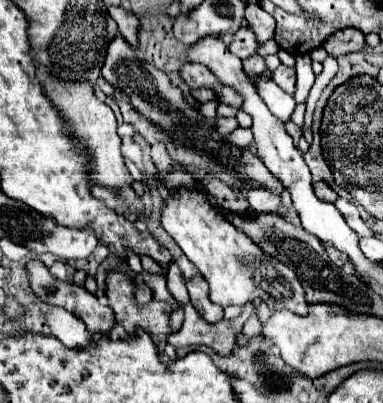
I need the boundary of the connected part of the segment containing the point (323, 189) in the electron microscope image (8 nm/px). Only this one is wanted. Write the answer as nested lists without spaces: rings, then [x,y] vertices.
[[[315,182],[313,190],[315,190],[315,196],[323,202],[335,202],[337,200],[337,194],[325,182]]]

